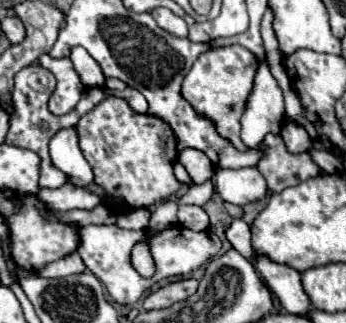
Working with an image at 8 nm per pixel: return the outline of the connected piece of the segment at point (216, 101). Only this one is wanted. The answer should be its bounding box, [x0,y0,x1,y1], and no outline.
[181,46,259,150]

